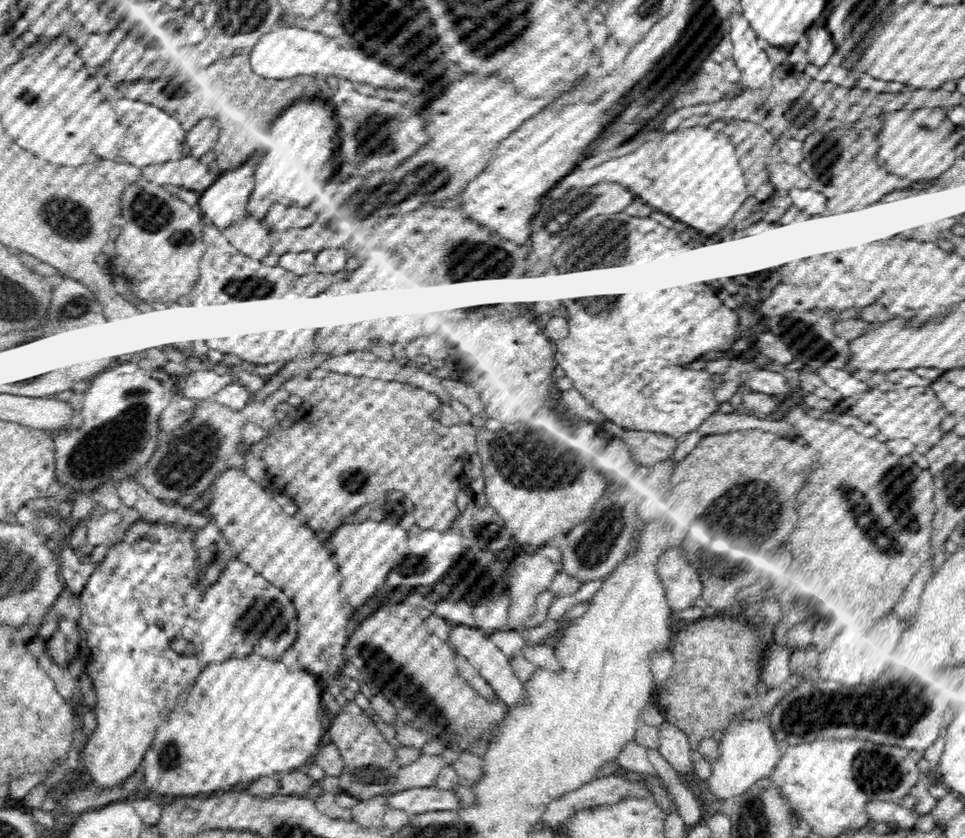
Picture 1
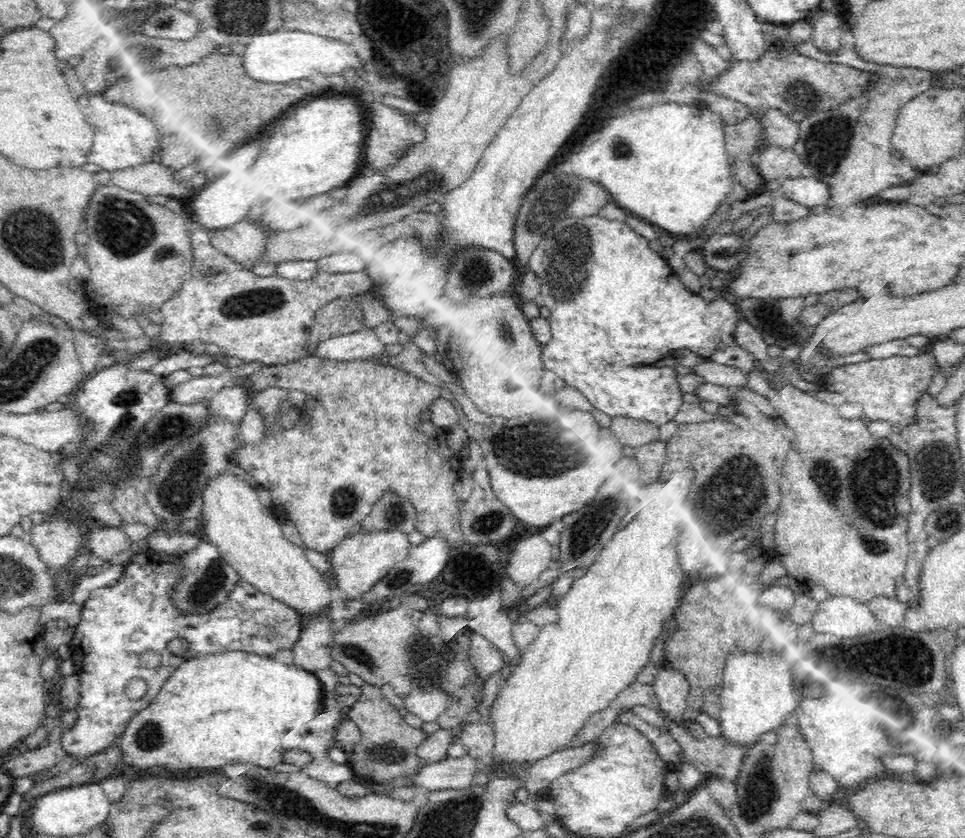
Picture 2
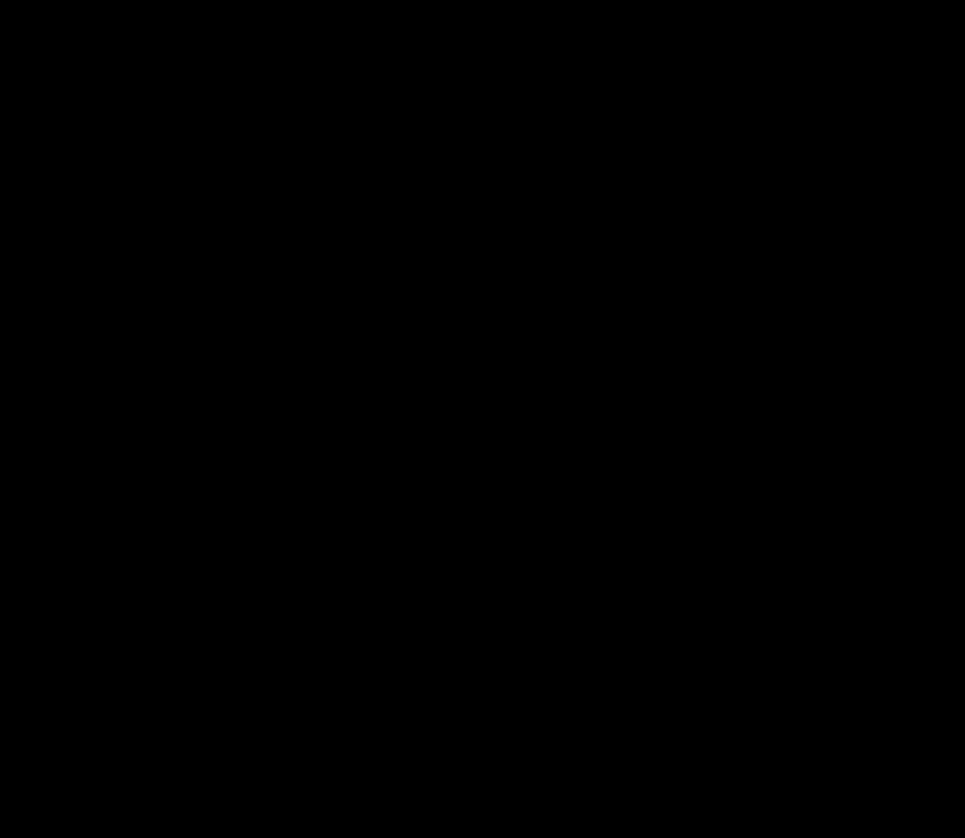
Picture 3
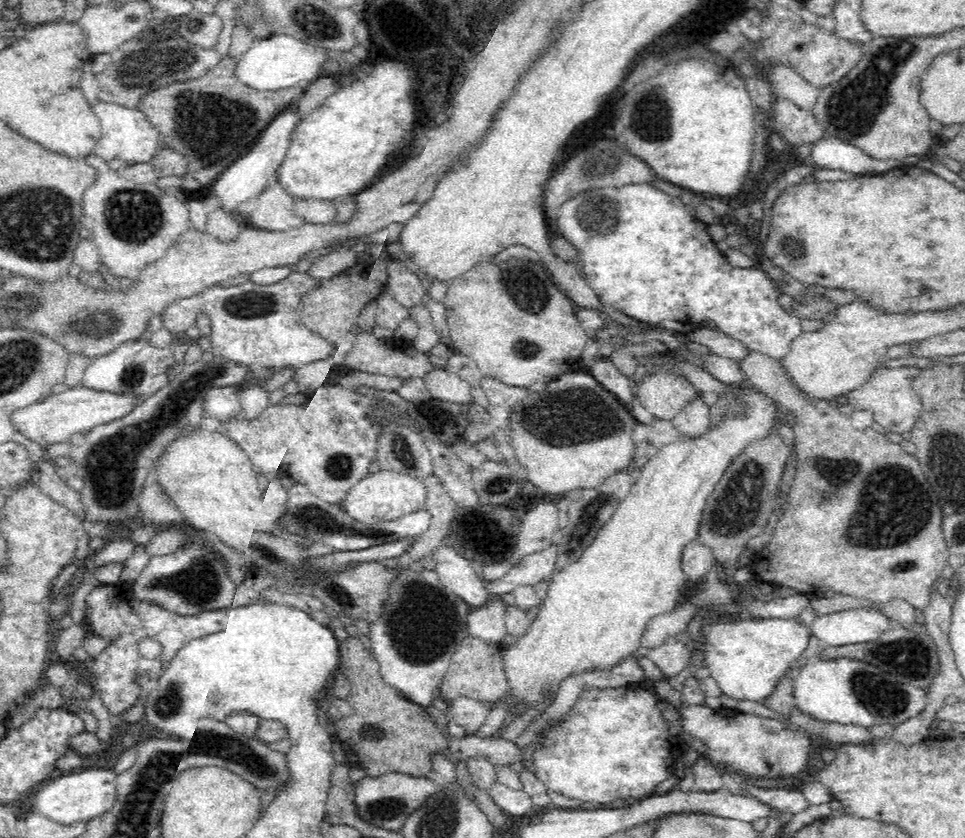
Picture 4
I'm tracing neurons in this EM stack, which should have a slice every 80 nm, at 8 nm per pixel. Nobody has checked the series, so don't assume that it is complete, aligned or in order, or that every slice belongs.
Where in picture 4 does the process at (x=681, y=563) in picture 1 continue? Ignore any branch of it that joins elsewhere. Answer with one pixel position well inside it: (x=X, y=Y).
(x=698, y=562)

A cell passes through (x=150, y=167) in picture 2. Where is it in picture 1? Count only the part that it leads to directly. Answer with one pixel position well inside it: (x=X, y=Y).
(x=188, y=173)

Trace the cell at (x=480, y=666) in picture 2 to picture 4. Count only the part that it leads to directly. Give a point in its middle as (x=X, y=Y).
(x=489, y=622)

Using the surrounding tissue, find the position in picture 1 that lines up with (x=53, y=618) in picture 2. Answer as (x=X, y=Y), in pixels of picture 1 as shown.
(x=56, y=608)

